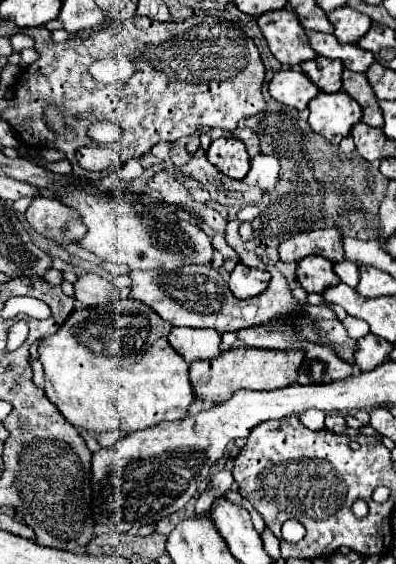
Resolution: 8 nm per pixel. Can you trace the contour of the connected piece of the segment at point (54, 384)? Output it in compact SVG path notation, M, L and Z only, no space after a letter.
M117 298L109 306L75 308L55 334L39 338L39 360L45 368L45 396L71 424L91 432L135 432L187 416L187 408L193 402L189 364L167 340L173 324L159 318L153 308L135 298Z

